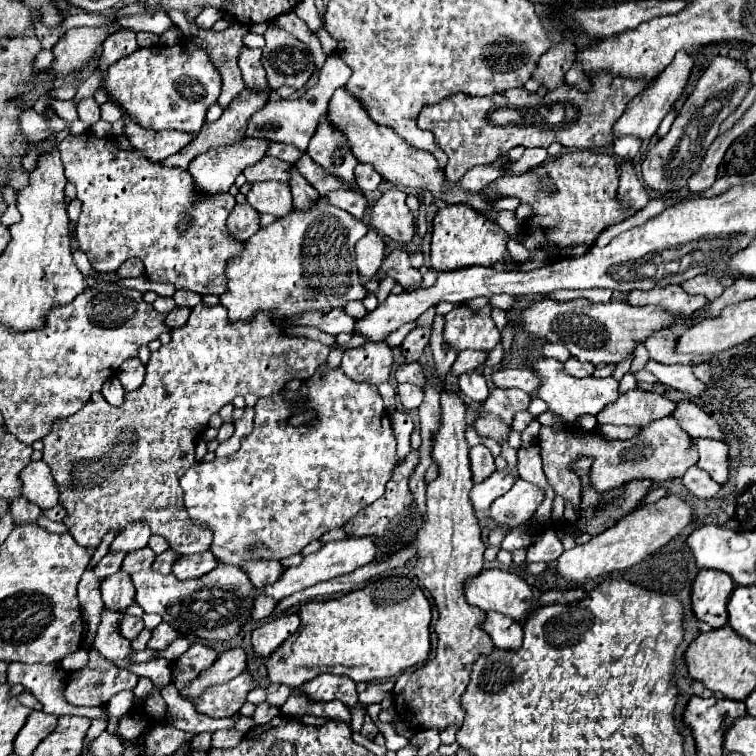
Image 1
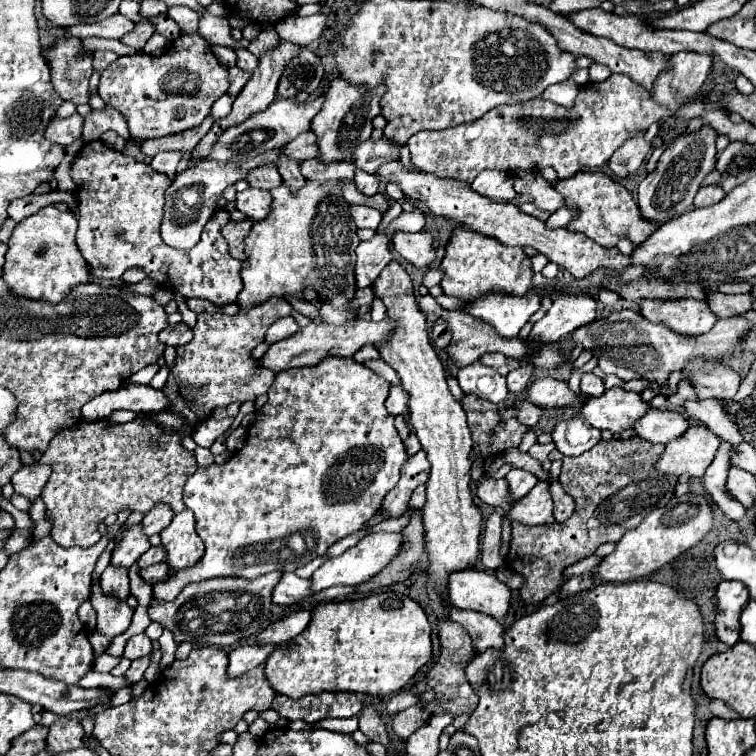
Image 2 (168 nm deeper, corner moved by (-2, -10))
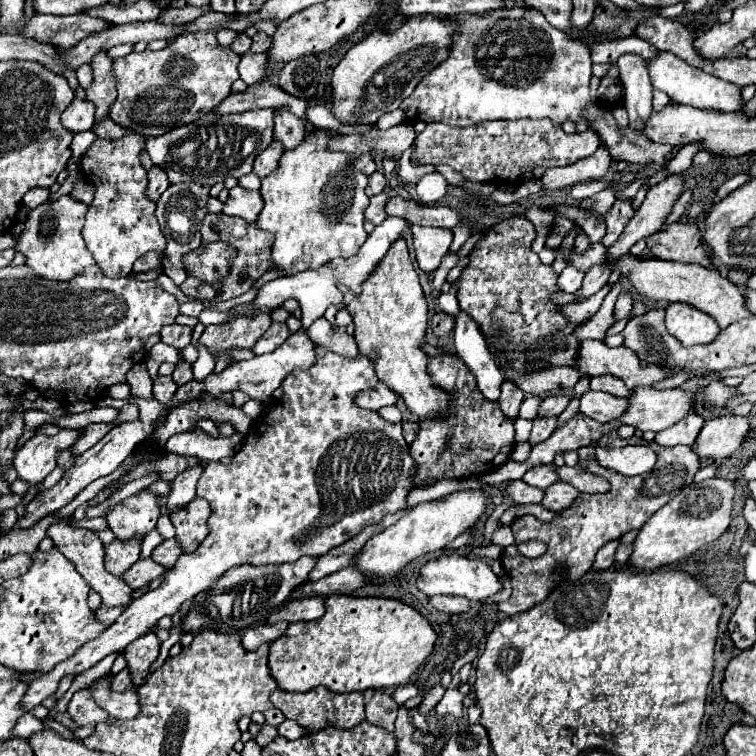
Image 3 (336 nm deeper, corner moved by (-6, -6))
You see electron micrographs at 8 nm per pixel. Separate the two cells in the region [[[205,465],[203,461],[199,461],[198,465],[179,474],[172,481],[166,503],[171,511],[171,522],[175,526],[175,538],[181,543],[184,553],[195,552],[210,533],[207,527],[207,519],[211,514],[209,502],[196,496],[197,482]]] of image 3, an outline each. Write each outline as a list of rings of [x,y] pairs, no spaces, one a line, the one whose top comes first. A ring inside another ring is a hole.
[[[199,461],[199,464],[184,470],[175,481],[172,481],[171,493],[168,495],[167,508],[174,511],[183,509],[188,502],[191,502],[196,495],[197,482],[201,478],[206,463]]]
[[[196,495],[183,509],[170,514],[171,522],[175,526],[175,538],[181,543],[184,553],[195,552],[209,535],[207,519],[210,514],[209,502]]]

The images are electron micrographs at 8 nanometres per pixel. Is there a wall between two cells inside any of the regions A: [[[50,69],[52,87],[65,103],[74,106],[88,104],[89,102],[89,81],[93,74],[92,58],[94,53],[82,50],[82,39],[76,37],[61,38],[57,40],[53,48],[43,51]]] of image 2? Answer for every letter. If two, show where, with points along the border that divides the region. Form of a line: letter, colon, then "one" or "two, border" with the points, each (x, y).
A: one

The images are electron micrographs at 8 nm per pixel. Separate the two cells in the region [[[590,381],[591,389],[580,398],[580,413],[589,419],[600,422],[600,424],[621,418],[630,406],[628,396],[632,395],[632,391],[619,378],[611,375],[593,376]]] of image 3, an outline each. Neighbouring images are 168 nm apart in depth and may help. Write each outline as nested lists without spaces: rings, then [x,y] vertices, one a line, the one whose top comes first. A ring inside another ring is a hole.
[[[593,376],[590,381],[591,390],[607,392],[607,394],[617,397],[628,397],[632,395],[632,391],[625,386],[625,383],[620,381],[619,378],[615,378],[615,376]]]
[[[591,389],[580,398],[580,413],[600,424],[621,418],[629,406],[628,397],[617,397],[607,392]]]

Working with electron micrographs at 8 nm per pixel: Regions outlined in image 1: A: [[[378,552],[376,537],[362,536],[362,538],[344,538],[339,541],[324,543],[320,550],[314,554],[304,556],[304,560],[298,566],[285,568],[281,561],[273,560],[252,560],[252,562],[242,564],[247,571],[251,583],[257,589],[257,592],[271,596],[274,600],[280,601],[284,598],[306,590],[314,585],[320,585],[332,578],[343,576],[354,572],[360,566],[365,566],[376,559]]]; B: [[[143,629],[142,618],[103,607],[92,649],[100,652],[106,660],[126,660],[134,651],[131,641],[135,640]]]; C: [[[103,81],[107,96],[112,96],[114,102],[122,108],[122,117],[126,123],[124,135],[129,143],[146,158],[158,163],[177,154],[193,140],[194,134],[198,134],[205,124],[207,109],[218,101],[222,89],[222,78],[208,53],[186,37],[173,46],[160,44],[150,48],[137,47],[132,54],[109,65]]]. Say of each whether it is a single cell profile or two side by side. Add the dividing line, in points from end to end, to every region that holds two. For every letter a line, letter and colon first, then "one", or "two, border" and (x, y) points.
A: two, border (286, 569), (274, 583), (269, 584), (261, 592)
B: two, border (126, 615), (119, 623), (119, 631), (130, 641)
C: two, border (123, 112), (140, 127), (149, 130), (173, 129), (193, 135)

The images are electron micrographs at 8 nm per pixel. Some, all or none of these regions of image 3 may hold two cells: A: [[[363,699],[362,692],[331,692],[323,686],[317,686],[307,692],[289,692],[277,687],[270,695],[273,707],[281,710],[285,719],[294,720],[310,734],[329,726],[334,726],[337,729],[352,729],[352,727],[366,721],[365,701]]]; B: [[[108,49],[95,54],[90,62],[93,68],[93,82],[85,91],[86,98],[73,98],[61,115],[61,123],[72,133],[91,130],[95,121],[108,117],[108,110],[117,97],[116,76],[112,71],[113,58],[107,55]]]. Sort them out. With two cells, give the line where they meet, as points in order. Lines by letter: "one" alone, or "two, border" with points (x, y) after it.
A: one
B: two, border (85, 98), (94, 106), (94, 118), (96, 120)

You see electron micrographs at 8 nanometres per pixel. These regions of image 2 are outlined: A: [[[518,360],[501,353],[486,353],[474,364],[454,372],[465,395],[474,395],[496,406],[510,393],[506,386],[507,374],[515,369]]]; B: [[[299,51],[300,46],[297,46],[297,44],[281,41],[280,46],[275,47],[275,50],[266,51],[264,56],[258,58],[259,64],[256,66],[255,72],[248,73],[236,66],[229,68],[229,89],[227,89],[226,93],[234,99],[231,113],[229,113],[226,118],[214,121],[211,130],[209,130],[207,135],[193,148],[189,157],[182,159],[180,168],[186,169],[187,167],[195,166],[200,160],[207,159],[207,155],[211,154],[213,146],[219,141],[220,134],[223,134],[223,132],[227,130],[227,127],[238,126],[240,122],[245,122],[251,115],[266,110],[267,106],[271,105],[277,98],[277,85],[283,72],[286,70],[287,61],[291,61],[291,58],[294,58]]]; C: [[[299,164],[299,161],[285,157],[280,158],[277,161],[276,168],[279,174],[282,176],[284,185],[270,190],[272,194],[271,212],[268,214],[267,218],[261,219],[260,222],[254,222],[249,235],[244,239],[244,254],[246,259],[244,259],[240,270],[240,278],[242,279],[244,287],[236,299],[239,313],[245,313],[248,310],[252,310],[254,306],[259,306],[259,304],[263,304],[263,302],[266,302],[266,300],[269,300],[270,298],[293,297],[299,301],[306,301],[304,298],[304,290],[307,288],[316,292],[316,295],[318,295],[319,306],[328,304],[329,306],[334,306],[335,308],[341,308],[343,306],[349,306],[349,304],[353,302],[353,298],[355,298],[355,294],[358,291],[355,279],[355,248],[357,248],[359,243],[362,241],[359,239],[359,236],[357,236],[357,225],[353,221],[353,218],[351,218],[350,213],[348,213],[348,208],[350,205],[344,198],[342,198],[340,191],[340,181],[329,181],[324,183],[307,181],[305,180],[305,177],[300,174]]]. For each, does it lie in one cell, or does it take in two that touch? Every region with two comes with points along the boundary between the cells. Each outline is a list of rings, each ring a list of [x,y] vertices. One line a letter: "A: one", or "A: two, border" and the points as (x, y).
A: two, border (477, 362), (492, 367), (505, 377)
B: two, border (251, 73), (244, 86), (234, 99)
C: two, border (308, 181), (293, 191), (284, 185)

